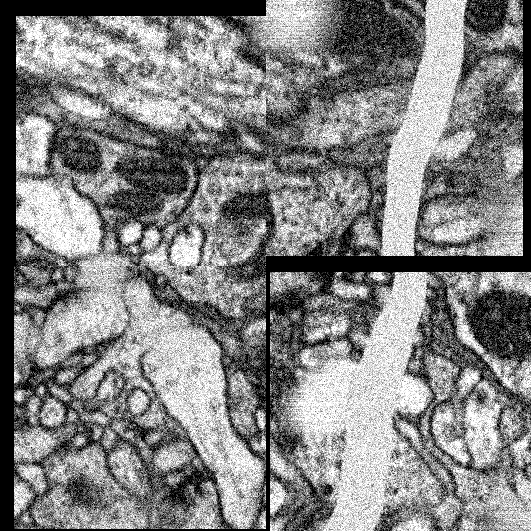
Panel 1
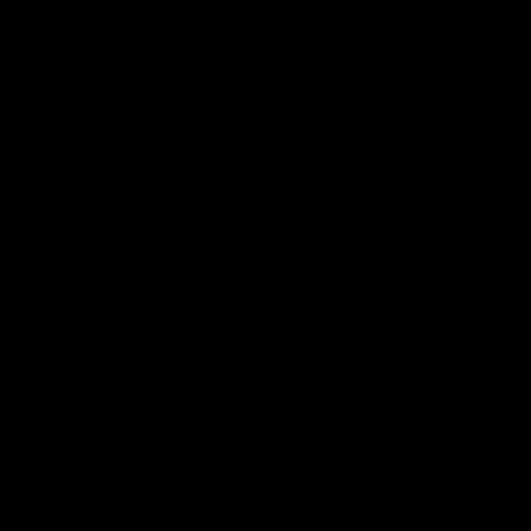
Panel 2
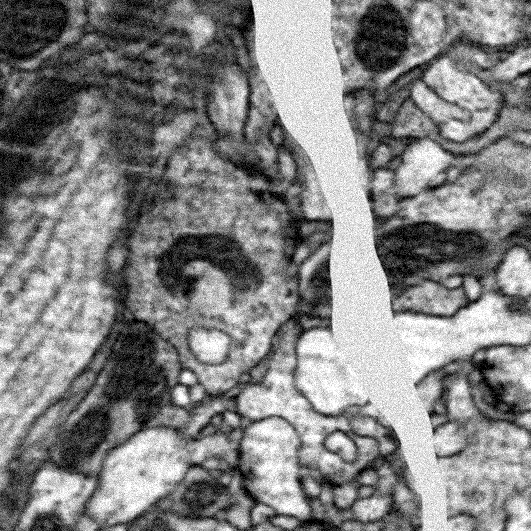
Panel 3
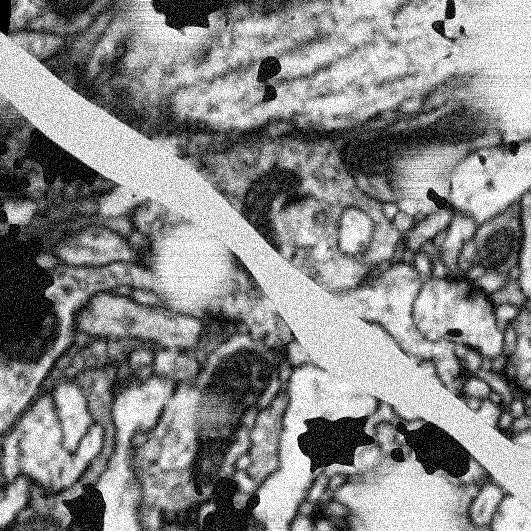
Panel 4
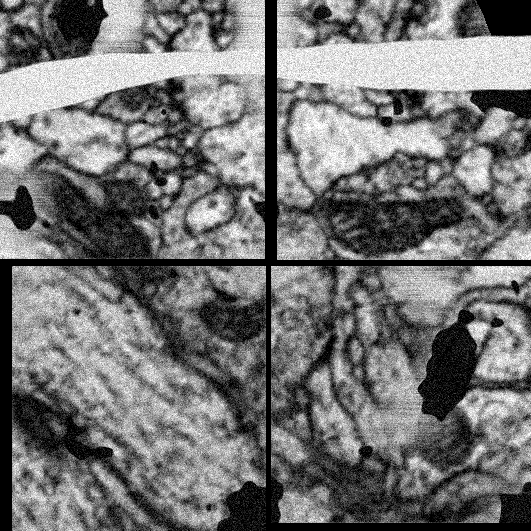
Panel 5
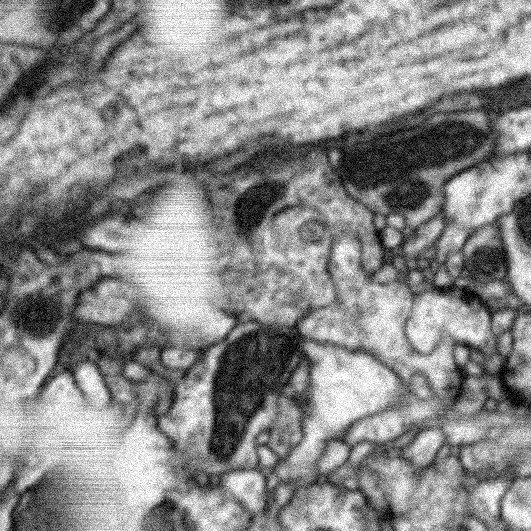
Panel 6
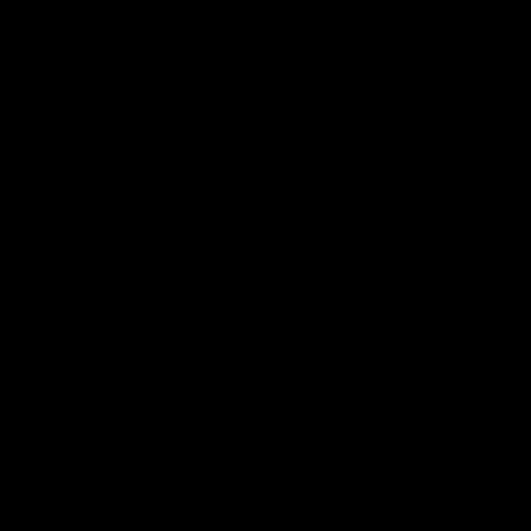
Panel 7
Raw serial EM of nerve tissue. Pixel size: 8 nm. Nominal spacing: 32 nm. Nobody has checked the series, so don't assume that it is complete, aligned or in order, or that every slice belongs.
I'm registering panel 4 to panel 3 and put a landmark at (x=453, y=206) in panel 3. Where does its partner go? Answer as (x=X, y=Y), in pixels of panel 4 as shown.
(x=172, y=442)

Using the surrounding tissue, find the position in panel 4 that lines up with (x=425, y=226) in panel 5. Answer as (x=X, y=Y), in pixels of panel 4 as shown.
(x=206, y=437)

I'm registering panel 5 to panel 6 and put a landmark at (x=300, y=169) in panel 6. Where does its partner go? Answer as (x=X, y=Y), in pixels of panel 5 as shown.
(x=180, y=308)

